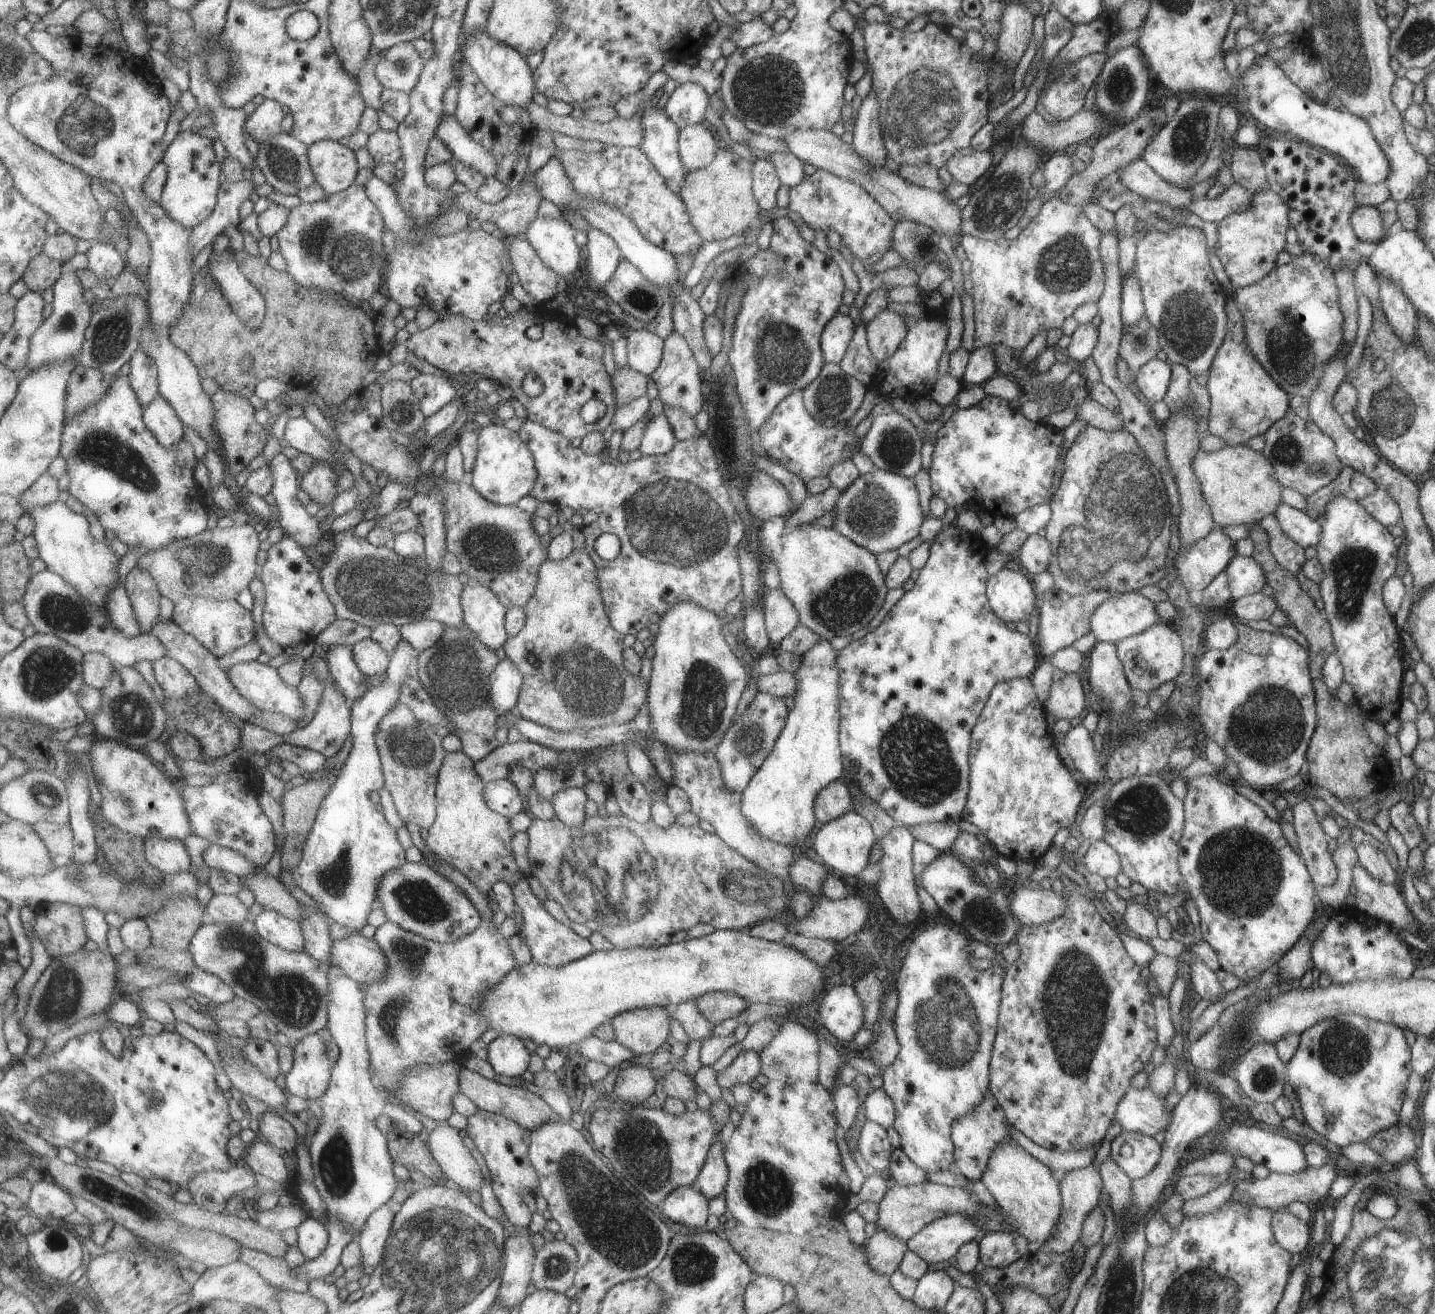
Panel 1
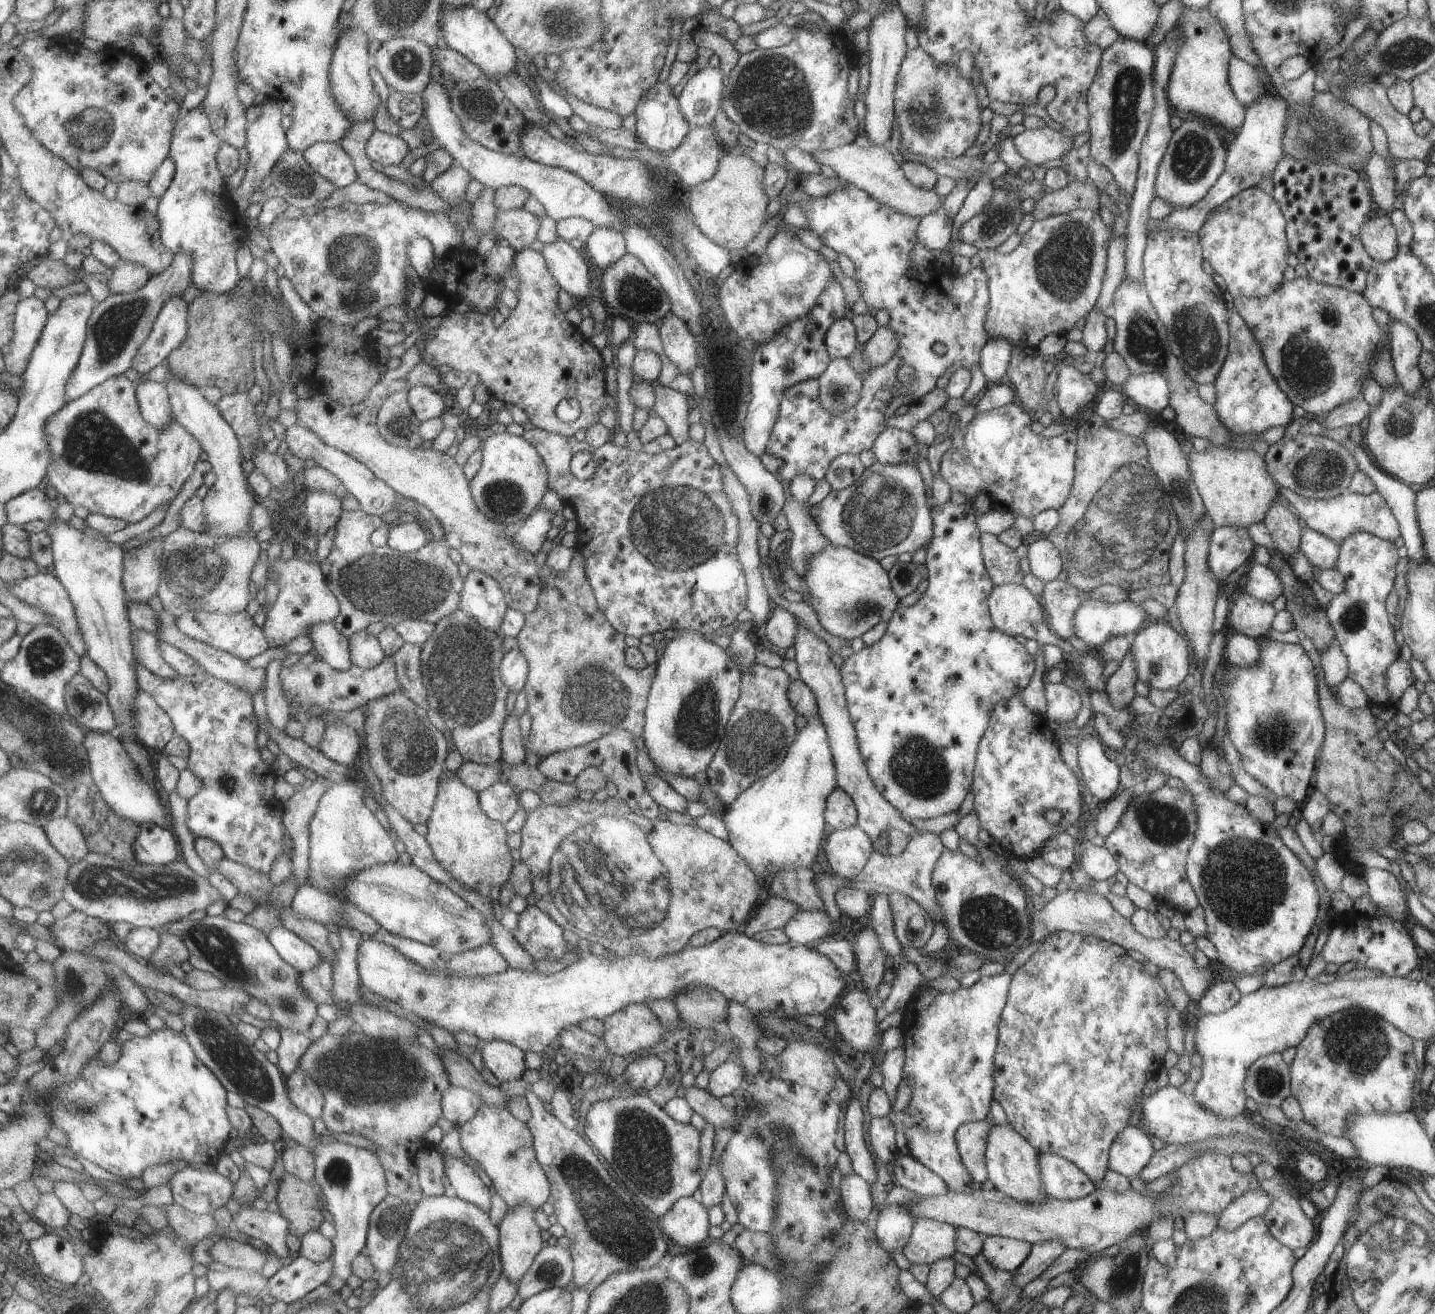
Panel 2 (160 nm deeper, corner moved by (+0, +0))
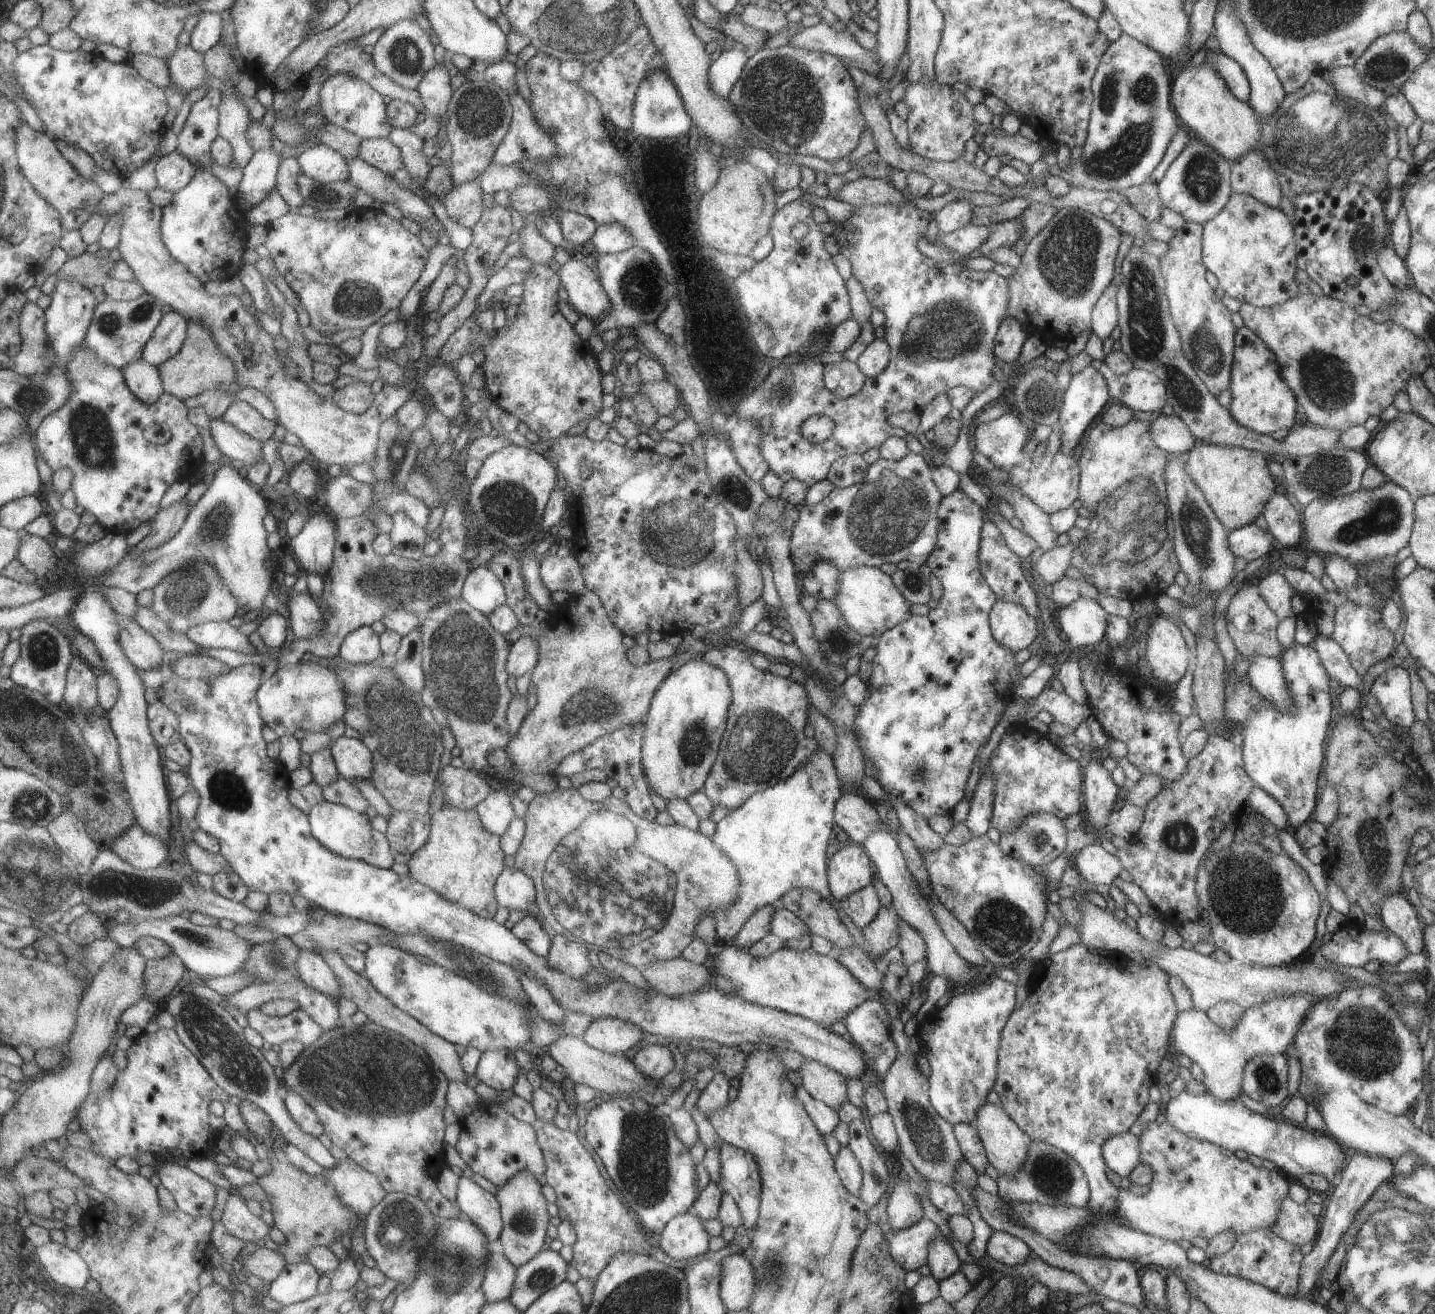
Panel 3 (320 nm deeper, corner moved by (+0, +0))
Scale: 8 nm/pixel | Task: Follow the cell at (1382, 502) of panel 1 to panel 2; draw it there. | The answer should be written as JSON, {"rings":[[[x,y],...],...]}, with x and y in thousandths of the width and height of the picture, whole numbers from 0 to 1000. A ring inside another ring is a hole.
{"rings":[[[891,371],[891,377],[904,395],[912,400],[921,408],[929,411],[930,415],[934,414],[937,409],[940,409],[944,405],[953,405],[960,408],[962,411],[970,412],[975,408],[974,397],[967,386],[965,381],[958,374],[954,377],[945,375],[937,375],[926,380],[911,380],[900,374],[900,373]]]}

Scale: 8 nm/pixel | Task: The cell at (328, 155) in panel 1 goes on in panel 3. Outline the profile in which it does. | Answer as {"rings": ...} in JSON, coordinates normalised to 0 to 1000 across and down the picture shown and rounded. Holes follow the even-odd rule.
{"rings":[[[222,109],[221,111],[213,114],[208,120],[210,131],[215,132],[217,135],[220,135],[222,139],[233,139],[245,137],[242,120],[228,110]]]}

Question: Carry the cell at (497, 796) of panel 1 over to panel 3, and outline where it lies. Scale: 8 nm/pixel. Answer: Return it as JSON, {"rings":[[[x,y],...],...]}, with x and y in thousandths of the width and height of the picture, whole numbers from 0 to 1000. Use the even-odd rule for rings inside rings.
{"rings":[[[344,600],[341,607],[333,613],[333,618],[338,629],[341,630],[341,633],[349,637],[353,634],[357,624],[360,623],[357,607],[351,602]]]}

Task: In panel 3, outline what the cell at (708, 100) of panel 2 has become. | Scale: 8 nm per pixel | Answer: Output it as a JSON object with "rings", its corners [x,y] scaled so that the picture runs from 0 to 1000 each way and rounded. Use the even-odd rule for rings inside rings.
{"rings":[[[511,32],[508,38],[502,39],[501,44],[495,47],[493,53],[493,64],[498,73],[507,75],[511,64],[514,62],[522,44],[523,39],[521,37],[518,33]]]}

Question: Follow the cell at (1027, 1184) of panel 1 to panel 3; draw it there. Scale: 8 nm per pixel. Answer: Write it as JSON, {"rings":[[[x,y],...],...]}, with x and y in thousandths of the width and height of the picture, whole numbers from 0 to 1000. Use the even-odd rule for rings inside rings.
{"rings":[[[685,840],[679,849],[678,857],[689,886],[695,894],[707,893],[714,886],[717,868],[697,841]]]}

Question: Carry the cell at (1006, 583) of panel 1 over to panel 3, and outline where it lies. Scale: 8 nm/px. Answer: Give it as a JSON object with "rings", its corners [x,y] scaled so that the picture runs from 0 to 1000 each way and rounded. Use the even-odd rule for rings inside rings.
{"rings":[[[695,457],[689,464],[689,475],[691,484],[695,490],[709,497],[725,484],[723,481],[723,472],[718,470],[713,461]]]}

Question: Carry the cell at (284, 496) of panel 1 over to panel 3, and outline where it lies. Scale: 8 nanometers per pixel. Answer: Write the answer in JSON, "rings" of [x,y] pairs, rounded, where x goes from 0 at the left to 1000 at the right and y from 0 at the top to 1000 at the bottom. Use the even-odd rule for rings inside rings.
{"rings":[[[155,317],[147,320],[146,329],[155,346],[160,349],[169,352],[172,355],[183,352],[183,336],[167,329]]]}

